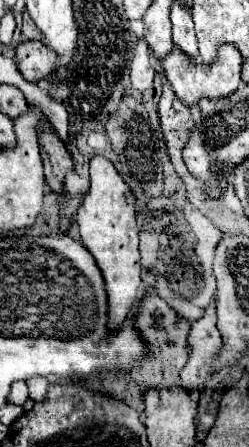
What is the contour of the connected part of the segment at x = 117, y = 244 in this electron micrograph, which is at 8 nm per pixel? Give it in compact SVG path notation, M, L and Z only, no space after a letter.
M106 156L90 158L90 190L82 198L82 206L76 212L78 230L84 246L94 256L102 276L106 280L110 320L108 326L120 326L134 302L140 296L140 254L138 254L138 228L136 228L136 196L128 184L120 178L118 170Z

